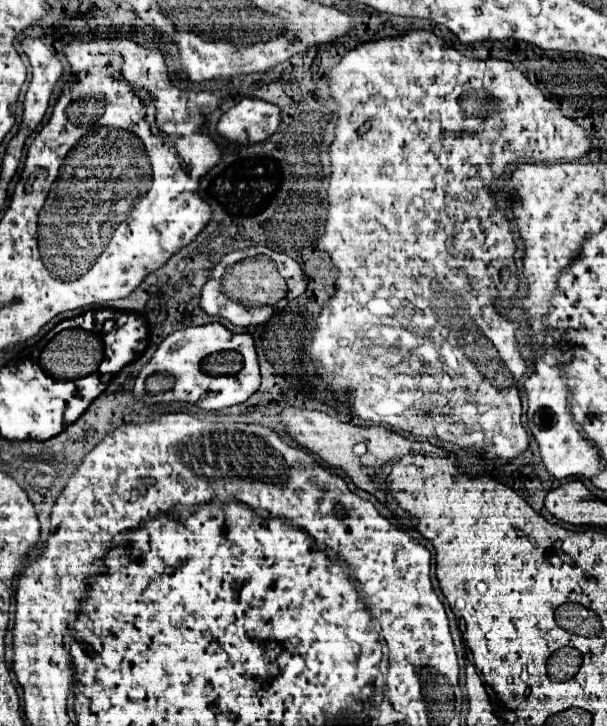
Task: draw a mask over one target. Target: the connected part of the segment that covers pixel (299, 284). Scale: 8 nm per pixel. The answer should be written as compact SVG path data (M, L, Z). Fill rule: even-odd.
M268 250L266 254L272 256L280 276L286 278L286 284L288 284L288 296L286 296L286 300L294 300L300 294L304 294L306 286L308 286L308 278L304 276L302 266L296 260L292 260L288 254L284 254L284 252L272 252L272 250Z

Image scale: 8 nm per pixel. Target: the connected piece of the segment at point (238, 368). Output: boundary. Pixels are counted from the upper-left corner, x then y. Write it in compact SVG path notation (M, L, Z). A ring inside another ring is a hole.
M210 322L204 326L190 326L178 330L162 340L152 360L142 368L134 384L134 396L142 398L146 404L154 402L190 402L207 412L220 411L222 408L246 402L260 388L260 368L258 354L254 348L254 338L250 334L232 334L220 322Z

